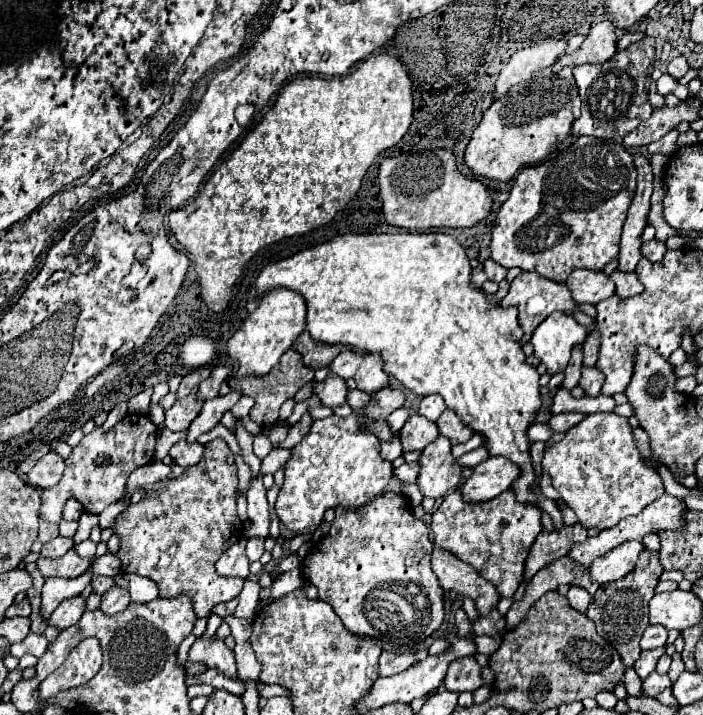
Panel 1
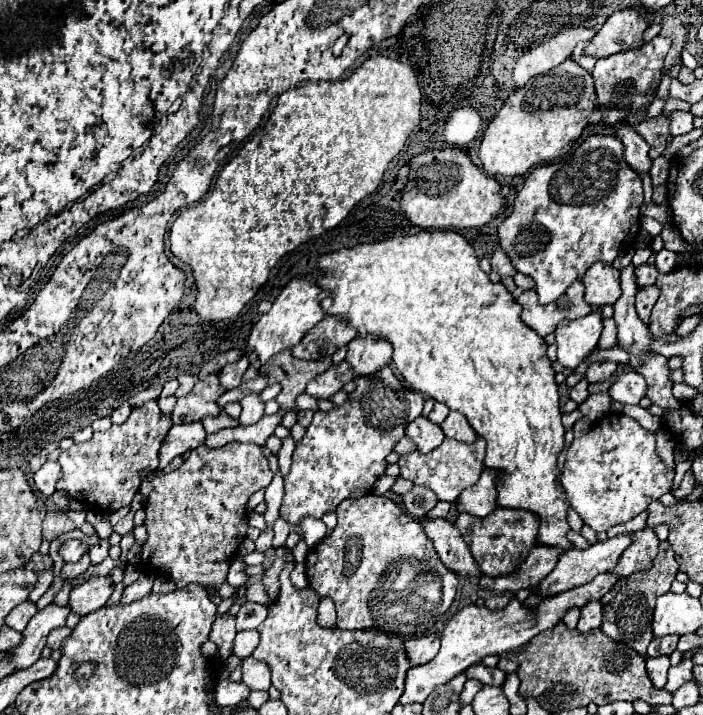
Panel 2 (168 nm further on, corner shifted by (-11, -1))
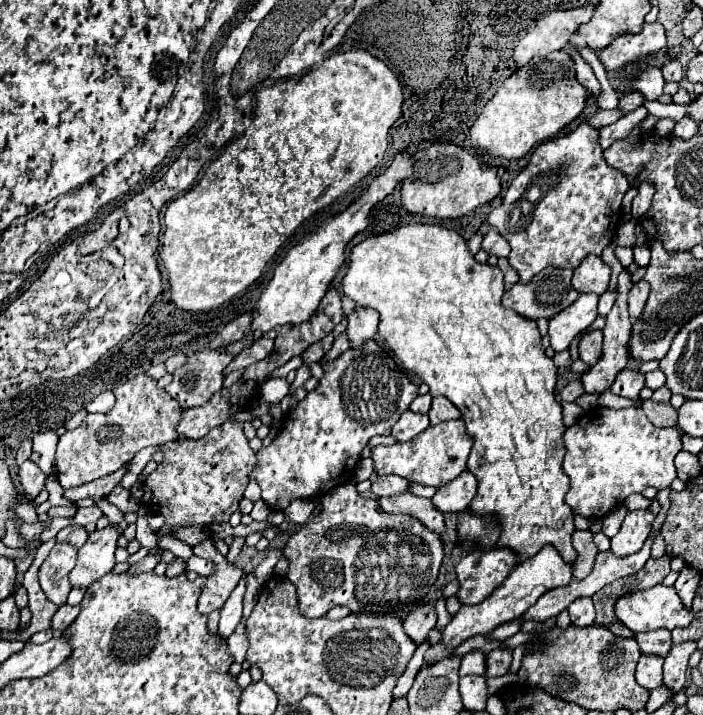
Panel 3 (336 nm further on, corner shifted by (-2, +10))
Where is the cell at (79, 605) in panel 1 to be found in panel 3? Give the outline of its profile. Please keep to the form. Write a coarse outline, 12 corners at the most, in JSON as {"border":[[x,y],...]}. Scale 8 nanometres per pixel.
{"border":[[121,531],[89,535],[71,571],[73,587],[89,587],[115,567]]}

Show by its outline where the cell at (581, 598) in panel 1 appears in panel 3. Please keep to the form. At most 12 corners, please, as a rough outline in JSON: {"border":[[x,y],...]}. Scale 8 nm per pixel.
{"border":[[589,597],[567,611],[577,627],[595,625],[595,607]]}

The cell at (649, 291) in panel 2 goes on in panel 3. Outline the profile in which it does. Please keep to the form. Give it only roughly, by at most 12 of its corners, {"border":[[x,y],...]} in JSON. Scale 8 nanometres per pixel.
{"border":[[641,279],[629,291],[631,321],[643,311],[649,285]]}

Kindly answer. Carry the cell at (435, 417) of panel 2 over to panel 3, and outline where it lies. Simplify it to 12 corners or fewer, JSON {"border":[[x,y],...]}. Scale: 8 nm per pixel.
{"border":[[419,395],[409,409],[427,413],[431,407],[431,395]]}

